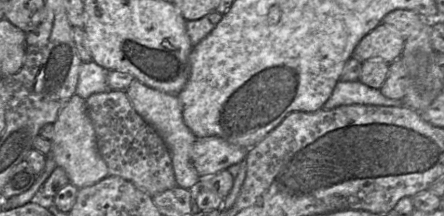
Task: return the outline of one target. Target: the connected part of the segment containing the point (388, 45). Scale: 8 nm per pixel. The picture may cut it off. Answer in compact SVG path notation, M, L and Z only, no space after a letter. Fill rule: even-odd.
M381 22L356 45L352 57L361 62L382 59L389 64L401 56L405 38L391 25Z

